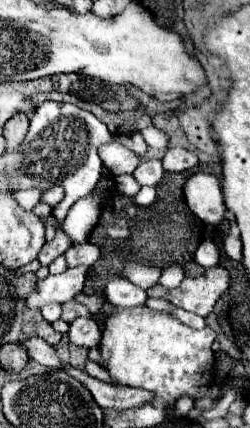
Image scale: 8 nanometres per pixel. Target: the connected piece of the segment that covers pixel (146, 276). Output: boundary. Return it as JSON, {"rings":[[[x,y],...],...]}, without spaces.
{"rings":[[[136,260],[126,262],[126,264],[122,266],[122,270],[120,270],[120,276],[122,276],[122,278],[130,280],[132,284],[136,284],[136,286],[140,286],[140,288],[144,288],[144,290],[156,286],[158,280],[160,280],[160,274],[162,274],[162,270],[160,270],[158,266],[142,264],[142,262],[136,262]]]}

